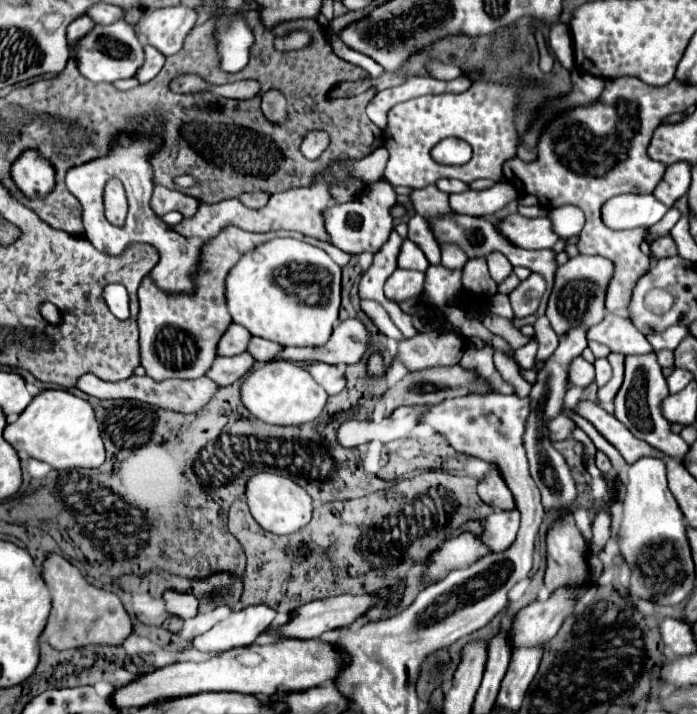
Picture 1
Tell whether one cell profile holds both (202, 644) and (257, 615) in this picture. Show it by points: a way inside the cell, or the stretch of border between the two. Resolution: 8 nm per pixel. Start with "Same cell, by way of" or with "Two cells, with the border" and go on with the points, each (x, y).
Same cell, by way of (234, 631)

